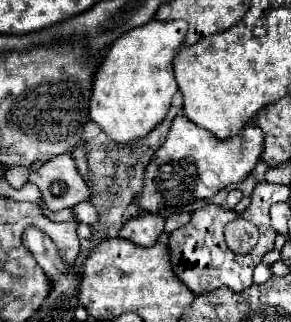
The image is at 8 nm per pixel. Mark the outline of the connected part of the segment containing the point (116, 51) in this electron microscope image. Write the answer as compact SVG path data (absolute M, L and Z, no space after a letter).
M150 20L144 28L134 28L104 50L92 78L88 114L112 140L132 142L146 136L164 120L170 100L178 92L172 76L172 60L184 44L186 30L188 24L184 20Z

